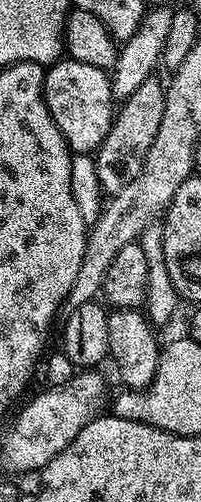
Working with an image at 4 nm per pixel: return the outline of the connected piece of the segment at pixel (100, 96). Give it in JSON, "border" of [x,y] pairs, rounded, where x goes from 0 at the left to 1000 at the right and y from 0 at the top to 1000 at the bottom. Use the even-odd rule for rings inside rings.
{"border":[[[299,118],[219,143],[214,187],[244,229],[264,229],[264,245],[284,245],[338,293],[373,305],[468,307],[522,269],[542,269],[552,241],[582,223],[537,139],[443,133],[443,125]]]}

